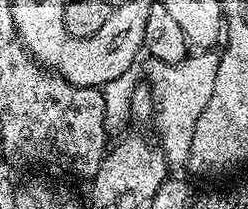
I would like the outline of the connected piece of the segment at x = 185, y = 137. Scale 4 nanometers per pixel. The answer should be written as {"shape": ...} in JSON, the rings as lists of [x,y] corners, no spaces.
{"shape":[[[195,51],[181,63],[170,65],[154,59],[148,60],[147,69],[151,74],[147,81],[151,84],[151,93],[155,96],[155,129],[159,132],[157,144],[167,156],[168,166],[186,166],[189,159],[189,147],[193,145],[193,127],[205,103],[213,96],[213,83],[217,80],[217,67],[220,54],[215,51]]]}

